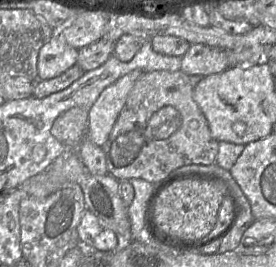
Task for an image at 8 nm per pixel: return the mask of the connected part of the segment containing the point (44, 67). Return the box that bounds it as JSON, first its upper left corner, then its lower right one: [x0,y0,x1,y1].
[37,30,78,80]

